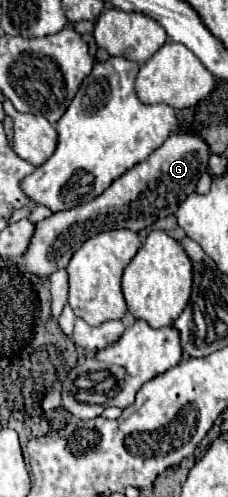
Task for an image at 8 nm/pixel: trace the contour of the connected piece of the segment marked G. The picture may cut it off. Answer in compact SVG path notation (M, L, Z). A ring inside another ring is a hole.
M173 133L143 163L137 163L133 169L115 179L97 199L61 213L53 213L51 217L37 223L29 247L23 253L23 265L41 281L47 281L55 271L65 269L69 265L73 253L83 241L87 241L89 235L123 227L131 231L141 231L145 227L151 227L159 217L175 215L179 203L195 191L201 173L207 169L209 155L209 147L197 135Z

